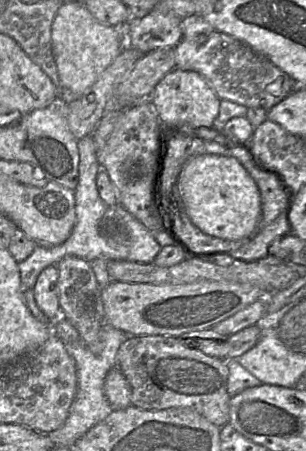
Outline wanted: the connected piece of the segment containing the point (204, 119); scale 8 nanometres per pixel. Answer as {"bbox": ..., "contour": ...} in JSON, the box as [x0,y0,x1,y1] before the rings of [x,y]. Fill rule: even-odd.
{"bbox":[149,68,221,136],"contour":[[[179,68],[173,69],[156,85],[149,100],[154,105],[160,122],[164,125],[168,135],[179,136],[189,135],[204,130],[221,130],[221,127],[215,123],[219,114],[221,100],[205,78],[195,71],[182,70]]]}

